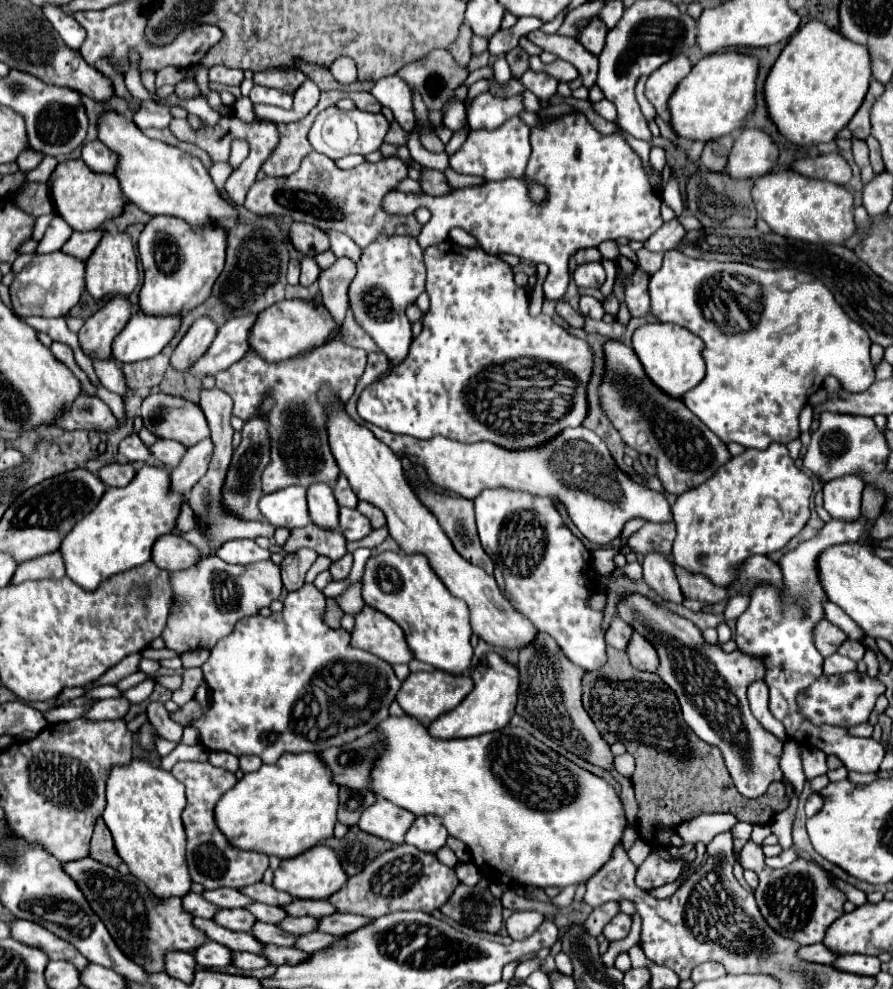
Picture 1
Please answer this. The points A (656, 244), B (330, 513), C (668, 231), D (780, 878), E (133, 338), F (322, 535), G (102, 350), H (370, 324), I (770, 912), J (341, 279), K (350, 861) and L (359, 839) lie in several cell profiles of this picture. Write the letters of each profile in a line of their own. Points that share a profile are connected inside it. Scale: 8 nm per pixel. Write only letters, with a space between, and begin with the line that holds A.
A C
B
D I
E
F
G
H
J
K L

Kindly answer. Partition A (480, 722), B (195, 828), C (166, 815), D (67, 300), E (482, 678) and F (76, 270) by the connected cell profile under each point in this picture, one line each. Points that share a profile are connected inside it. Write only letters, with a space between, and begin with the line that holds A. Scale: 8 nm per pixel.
A E
B
C
D F

